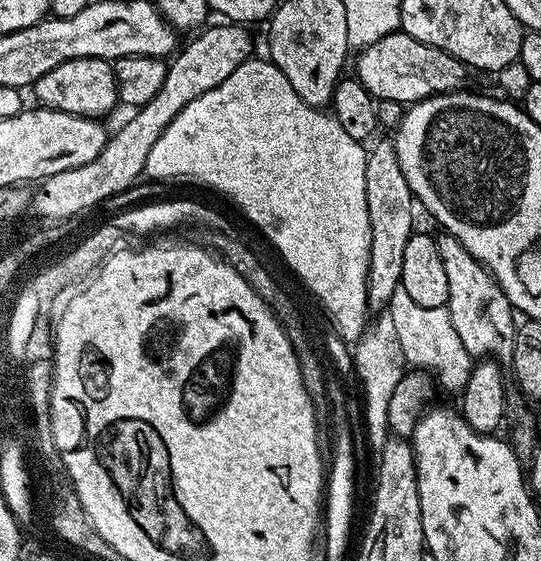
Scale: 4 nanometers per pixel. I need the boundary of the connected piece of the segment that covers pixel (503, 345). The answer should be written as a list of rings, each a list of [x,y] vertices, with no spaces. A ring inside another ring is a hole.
[[[447,234],[436,236],[438,254],[446,266],[446,283],[450,285],[450,298],[446,307],[454,330],[473,358],[491,358],[497,362],[511,361],[517,325],[512,324],[514,309],[504,296],[498,282],[488,273],[488,267],[474,258],[458,238]]]

